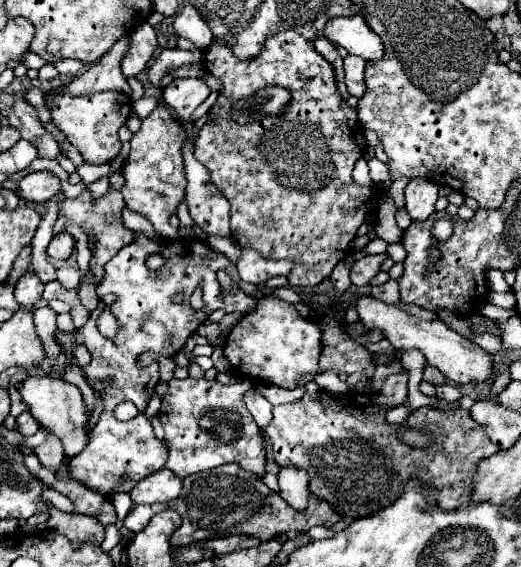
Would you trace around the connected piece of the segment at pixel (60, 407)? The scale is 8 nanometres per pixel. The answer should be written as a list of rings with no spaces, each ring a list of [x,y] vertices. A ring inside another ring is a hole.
[[[38,373],[38,375],[32,375],[24,381],[20,381],[18,393],[20,393],[22,401],[28,405],[28,411],[32,413],[32,417],[44,429],[48,429],[52,435],[56,435],[62,441],[64,453],[68,457],[74,457],[84,449],[84,443],[88,443],[88,437],[86,437],[88,417],[86,417],[86,405],[82,401],[82,393],[76,385]]]

